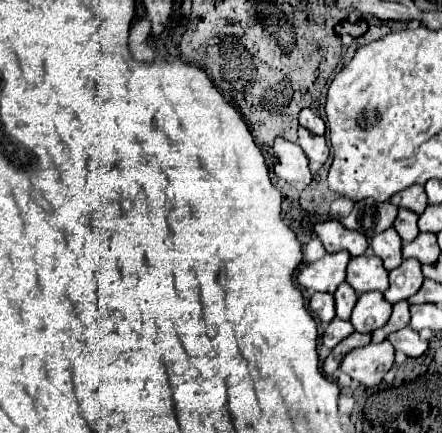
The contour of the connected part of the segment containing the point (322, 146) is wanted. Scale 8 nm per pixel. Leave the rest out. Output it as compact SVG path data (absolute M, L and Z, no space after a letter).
M299 127L299 147L305 151L307 159L313 163L325 163L329 159L329 147L325 137L313 135L305 127Z

